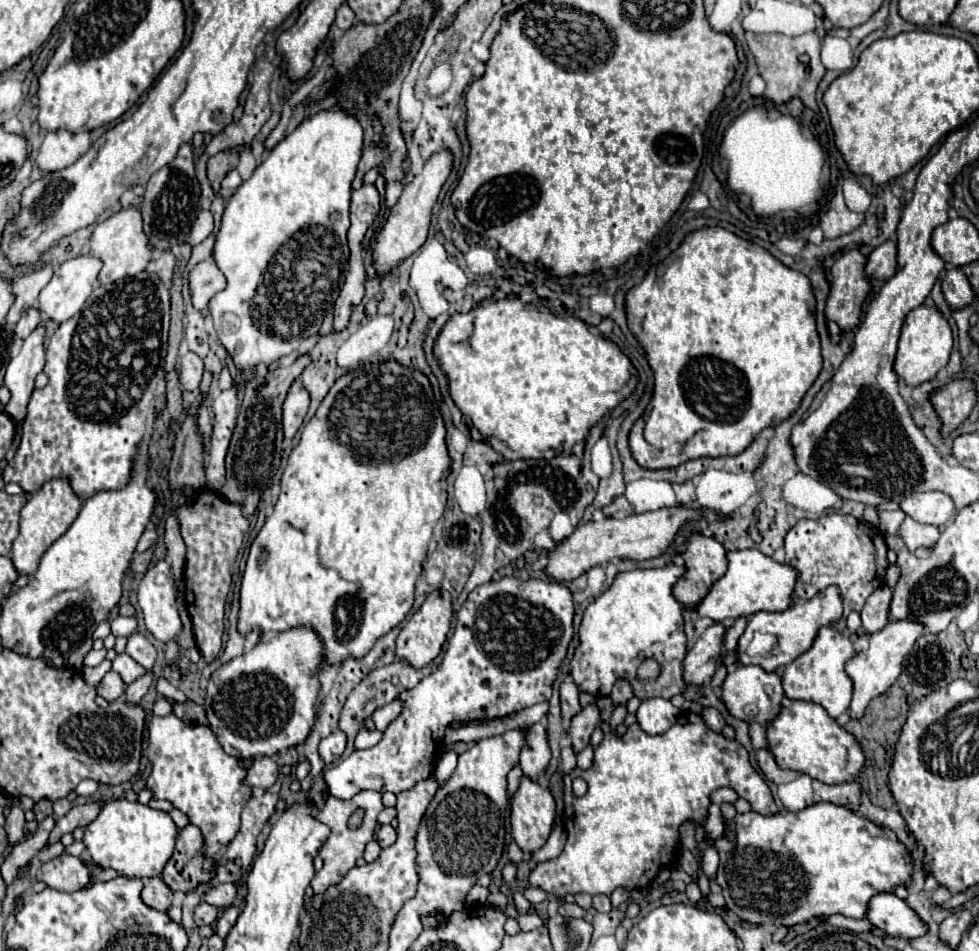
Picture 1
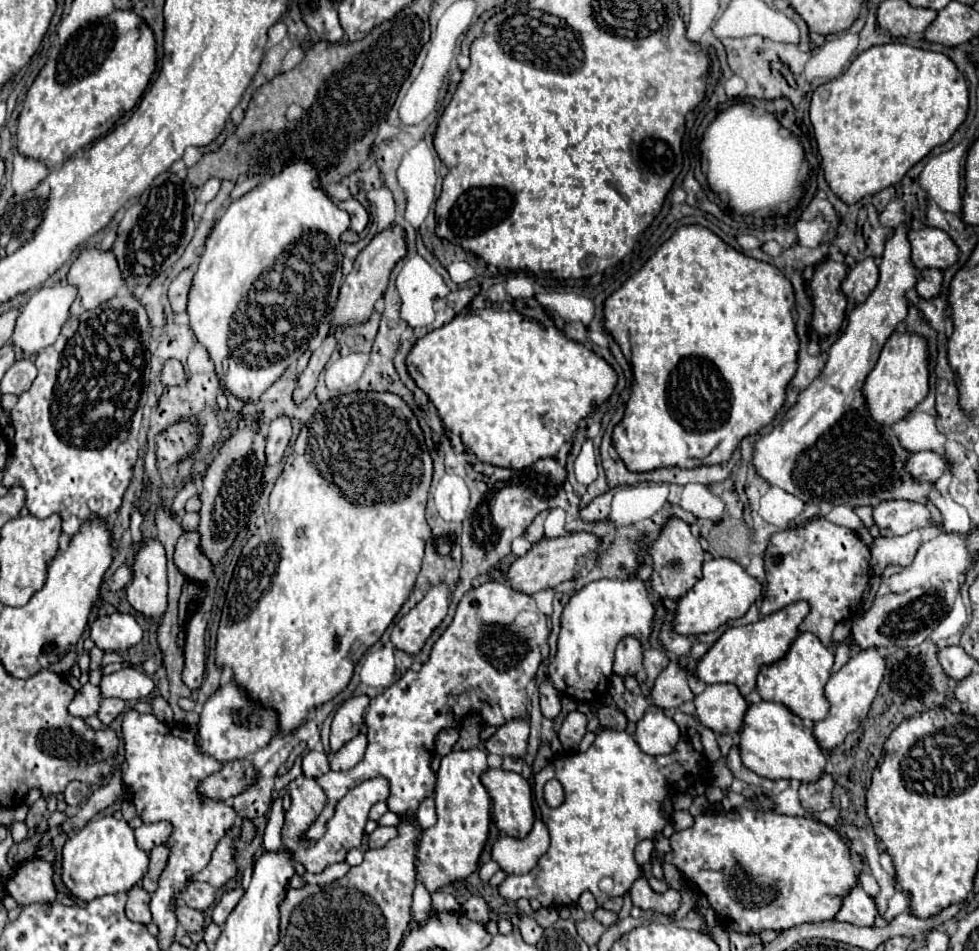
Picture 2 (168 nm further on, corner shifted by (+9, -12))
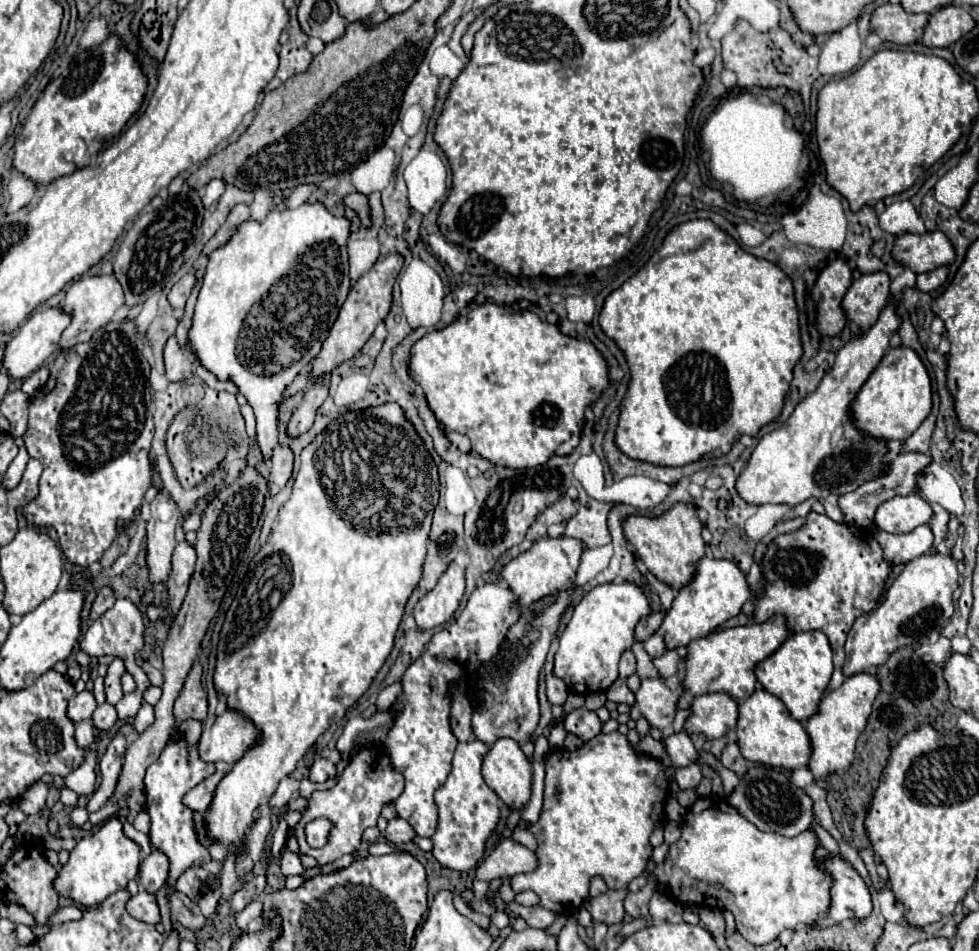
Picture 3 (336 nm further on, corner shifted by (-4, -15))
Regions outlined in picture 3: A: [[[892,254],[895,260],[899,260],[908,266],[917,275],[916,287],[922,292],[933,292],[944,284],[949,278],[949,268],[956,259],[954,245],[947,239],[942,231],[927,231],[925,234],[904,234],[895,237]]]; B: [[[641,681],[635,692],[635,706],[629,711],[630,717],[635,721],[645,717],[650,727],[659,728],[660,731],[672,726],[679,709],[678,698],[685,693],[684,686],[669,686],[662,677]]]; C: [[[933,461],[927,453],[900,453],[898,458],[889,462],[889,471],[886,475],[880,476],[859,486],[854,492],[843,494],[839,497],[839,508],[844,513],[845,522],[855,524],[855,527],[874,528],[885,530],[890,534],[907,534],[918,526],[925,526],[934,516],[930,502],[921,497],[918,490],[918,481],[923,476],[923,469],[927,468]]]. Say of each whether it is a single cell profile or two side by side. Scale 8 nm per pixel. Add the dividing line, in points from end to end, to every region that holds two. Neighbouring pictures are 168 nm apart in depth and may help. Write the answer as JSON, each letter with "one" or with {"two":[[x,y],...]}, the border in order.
{"A":{"two":[[947,267],[940,265],[918,274]]},"B":"one","C":{"two":[[916,493],[894,495],[886,499],[875,510],[872,520],[873,525]]}}

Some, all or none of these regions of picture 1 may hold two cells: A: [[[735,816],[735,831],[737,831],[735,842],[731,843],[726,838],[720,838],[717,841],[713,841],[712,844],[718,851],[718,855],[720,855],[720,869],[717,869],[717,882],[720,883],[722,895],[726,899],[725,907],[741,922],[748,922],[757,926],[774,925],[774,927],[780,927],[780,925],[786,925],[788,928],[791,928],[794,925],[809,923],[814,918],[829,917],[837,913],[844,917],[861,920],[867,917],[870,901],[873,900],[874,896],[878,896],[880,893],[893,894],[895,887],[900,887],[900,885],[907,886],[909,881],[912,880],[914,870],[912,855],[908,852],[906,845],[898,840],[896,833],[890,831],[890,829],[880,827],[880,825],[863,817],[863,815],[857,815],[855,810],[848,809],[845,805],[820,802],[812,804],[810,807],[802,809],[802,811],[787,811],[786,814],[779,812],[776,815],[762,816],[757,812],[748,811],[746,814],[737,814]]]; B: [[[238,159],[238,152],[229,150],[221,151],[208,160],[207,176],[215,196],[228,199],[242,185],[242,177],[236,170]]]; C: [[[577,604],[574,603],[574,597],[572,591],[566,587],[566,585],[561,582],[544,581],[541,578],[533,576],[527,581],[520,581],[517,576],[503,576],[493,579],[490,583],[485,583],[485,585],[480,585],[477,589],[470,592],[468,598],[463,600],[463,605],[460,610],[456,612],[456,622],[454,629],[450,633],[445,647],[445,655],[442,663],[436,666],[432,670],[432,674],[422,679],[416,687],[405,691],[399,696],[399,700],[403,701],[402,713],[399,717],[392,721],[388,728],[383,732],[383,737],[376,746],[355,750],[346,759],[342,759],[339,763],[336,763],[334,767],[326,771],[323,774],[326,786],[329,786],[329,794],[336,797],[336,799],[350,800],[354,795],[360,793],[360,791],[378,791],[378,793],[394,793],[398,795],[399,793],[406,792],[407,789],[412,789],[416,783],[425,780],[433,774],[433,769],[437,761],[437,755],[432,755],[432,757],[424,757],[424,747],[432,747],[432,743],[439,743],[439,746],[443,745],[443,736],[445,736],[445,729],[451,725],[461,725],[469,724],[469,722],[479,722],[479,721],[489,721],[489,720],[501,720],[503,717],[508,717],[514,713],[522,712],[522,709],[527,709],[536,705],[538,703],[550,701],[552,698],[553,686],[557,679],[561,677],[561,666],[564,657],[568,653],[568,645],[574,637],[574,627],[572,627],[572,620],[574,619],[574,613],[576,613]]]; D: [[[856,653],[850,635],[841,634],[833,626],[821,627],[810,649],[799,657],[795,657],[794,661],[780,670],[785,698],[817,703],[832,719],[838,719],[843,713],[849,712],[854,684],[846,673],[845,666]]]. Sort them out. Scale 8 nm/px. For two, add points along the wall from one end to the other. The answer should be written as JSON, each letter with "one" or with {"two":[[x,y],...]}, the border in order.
{"A":"one","B":{"two":[[235,168],[232,168],[223,177],[220,183],[221,195]]},"C":"one","D":"one"}

